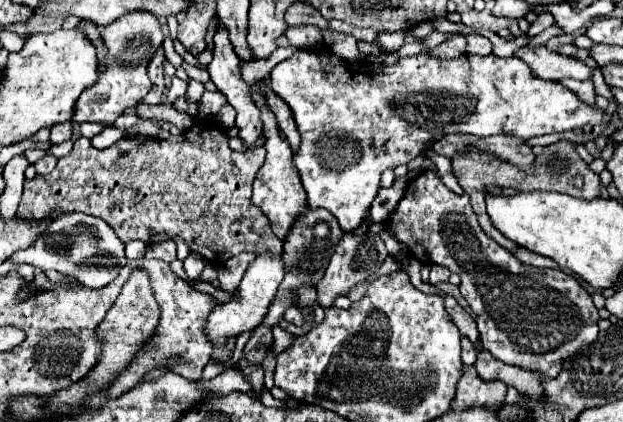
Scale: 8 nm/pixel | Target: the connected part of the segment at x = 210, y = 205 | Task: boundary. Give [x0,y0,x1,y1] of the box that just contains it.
[18,96,282,266]

